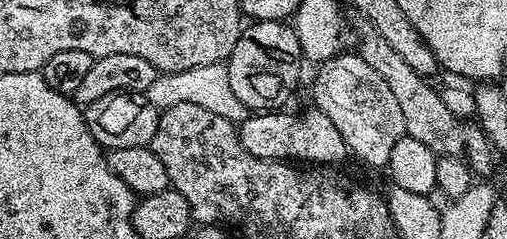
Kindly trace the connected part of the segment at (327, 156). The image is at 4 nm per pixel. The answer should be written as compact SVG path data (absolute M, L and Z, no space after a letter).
M310 107L311 109L307 109L304 113L283 113L287 111L261 111L258 112L256 115L251 116L249 119L245 119L241 122L238 126L239 130L239 141L245 147L247 151L251 155L257 155L258 157L270 157L272 159L294 159L296 162L299 163L314 163L316 166L319 167L331 167L334 166L336 163L343 163L339 161L348 160L349 154L347 151L347 144L343 142L341 139L341 131L337 131L337 127L333 127L333 119L329 119L329 115L325 115L321 112L318 107Z

